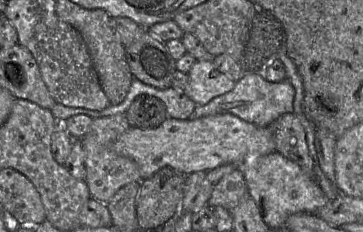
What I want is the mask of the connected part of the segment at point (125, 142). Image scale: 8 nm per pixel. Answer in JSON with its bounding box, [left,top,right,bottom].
[114,113,275,180]

